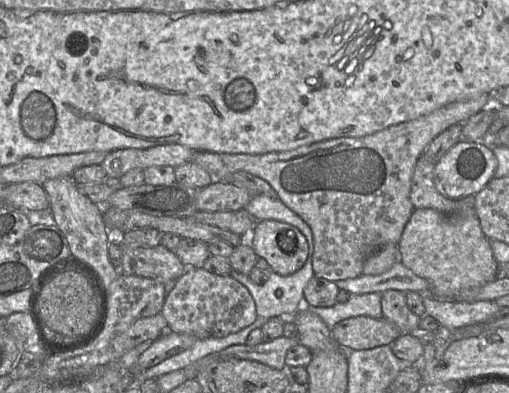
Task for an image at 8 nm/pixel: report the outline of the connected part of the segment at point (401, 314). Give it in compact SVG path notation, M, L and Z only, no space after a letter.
M387 290L381 293L383 317L394 323L402 334L416 334L420 317L407 305L405 292Z

